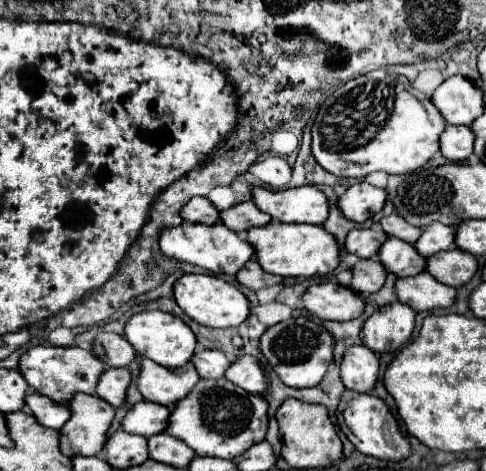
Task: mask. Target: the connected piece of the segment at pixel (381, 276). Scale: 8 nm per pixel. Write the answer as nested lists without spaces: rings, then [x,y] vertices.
[[[357,260],[357,264],[351,268],[353,278],[349,288],[359,294],[373,294],[377,292],[385,282],[385,268],[379,260]]]

